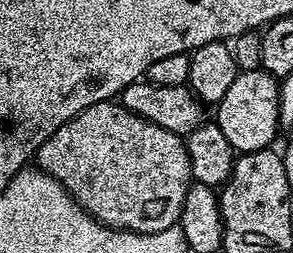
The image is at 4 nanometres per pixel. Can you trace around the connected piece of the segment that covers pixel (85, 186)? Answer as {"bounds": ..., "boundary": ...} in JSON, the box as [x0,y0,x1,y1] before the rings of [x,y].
{"bounds":[36,101,192,233],"boundary":[[[118,101],[92,105],[60,125],[60,129],[38,147],[36,163],[46,175],[60,181],[66,192],[93,219],[99,219],[108,227],[136,233],[160,233],[175,226],[192,182],[190,158],[183,136],[160,129],[160,125],[124,109]]]}

